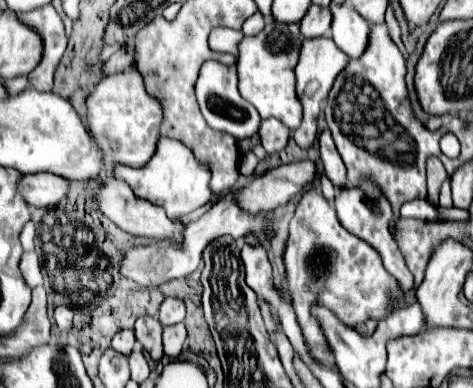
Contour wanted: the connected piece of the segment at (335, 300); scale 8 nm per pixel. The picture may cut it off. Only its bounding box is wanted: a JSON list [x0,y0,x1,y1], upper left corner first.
[284,190,402,370]

